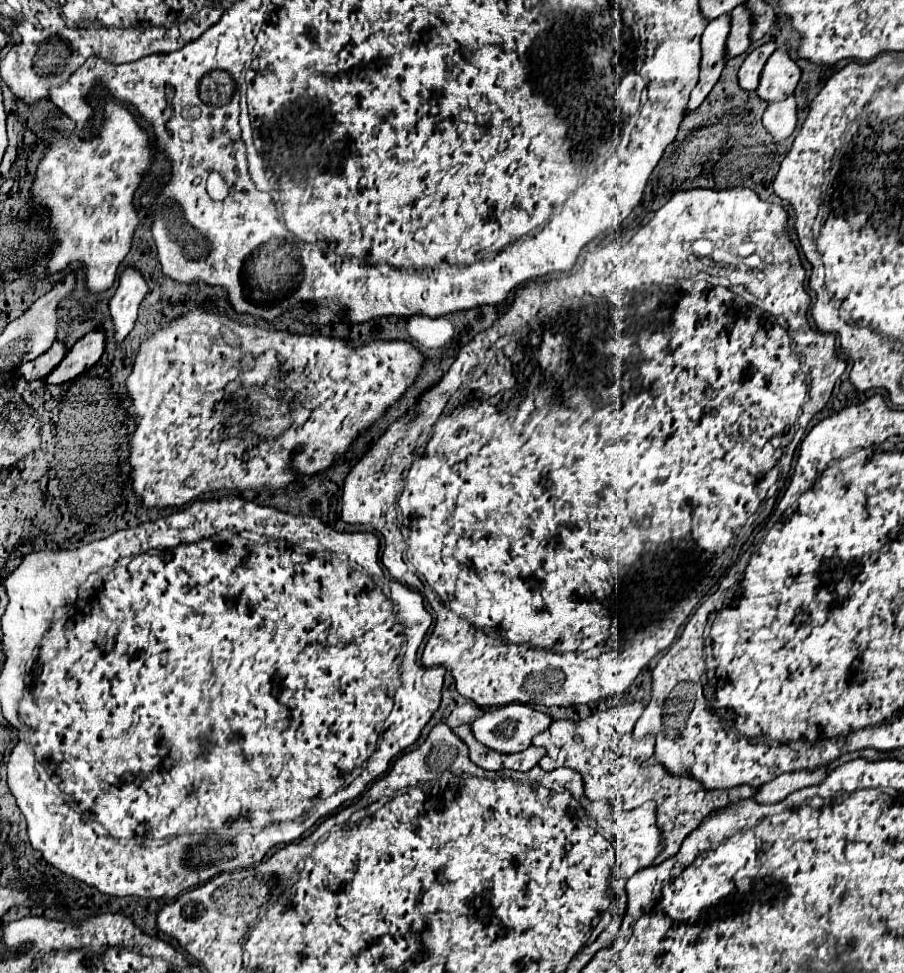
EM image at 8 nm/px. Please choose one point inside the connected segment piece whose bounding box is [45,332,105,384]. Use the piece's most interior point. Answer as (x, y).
(88, 350)

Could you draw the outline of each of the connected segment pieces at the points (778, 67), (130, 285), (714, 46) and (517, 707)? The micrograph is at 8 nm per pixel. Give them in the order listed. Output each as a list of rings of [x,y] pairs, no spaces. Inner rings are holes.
[[[775,50],[763,68],[757,96],[767,104],[781,102],[793,94],[799,78],[799,66],[787,56],[785,50]]]
[[[127,268],[121,276],[115,296],[109,302],[117,344],[123,342],[127,338],[127,334],[133,330],[135,320],[137,320],[137,310],[139,310],[139,304],[141,304],[145,292],[147,292],[147,284],[145,284],[143,276],[137,270]]]
[[[729,16],[717,18],[715,22],[709,22],[705,32],[701,34],[701,66],[699,66],[701,74],[685,106],[685,114],[697,110],[703,104],[711,88],[717,84],[721,70],[725,68],[723,42],[727,40],[727,22],[729,22]]]
[[[509,704],[509,706],[497,708],[497,710],[485,712],[481,718],[477,718],[471,724],[471,732],[487,748],[491,748],[495,752],[501,752],[501,754],[507,754],[507,752],[521,752],[521,750],[529,748],[531,738],[537,736],[539,732],[547,730],[549,724],[551,724],[551,718],[543,712],[533,710],[531,706],[527,706],[527,704]]]

